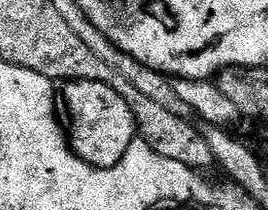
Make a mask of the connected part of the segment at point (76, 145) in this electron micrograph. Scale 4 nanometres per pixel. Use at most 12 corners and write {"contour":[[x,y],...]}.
{"contour":[[67,83],[73,153],[97,170],[137,137],[114,88]]}

